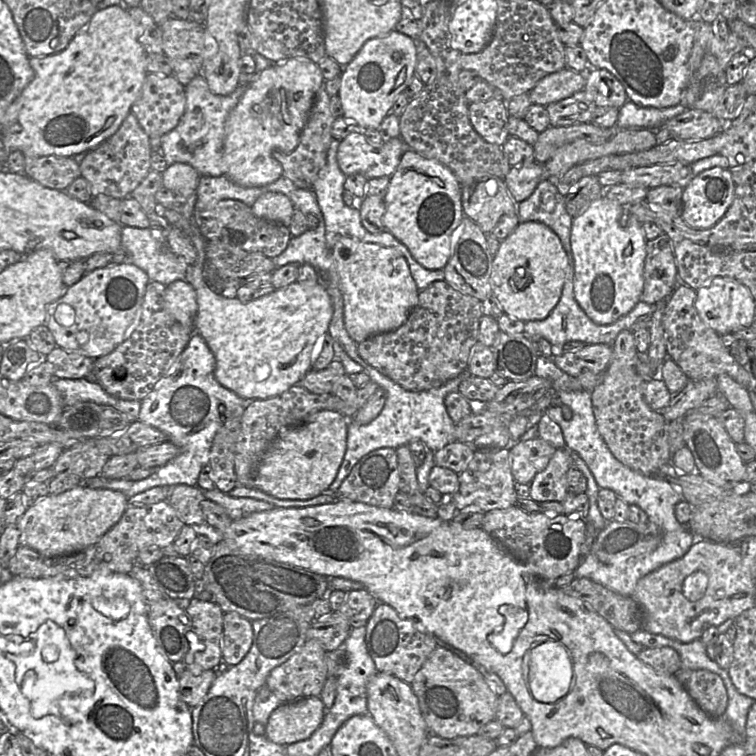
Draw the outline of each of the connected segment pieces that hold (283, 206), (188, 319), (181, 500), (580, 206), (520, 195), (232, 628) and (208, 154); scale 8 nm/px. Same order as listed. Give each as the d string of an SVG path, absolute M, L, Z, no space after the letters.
M266 192L251 206L255 217L289 227L294 214L290 199L278 192Z
M177 280L166 286L165 309L184 328L194 331L194 321L198 310L196 292L185 280Z
M175 485L171 487L171 494L167 502L174 508L181 521L192 527L205 524L201 509L201 502L205 499L203 491L198 486Z
M595 175L584 176L565 196L565 207L571 217L582 214L589 205L602 196L602 186Z
M537 162L511 167L504 178L507 189L516 203L530 197L542 180L545 180L544 164Z
M235 612L223 615L222 661L237 665L249 652L253 642L251 621Z
M202 74L195 76L185 87L186 108L178 125L161 137L162 153L167 165L186 163L196 169L201 176L225 175L223 155L225 123L248 87L249 85L238 85L231 94L219 96L211 92Z

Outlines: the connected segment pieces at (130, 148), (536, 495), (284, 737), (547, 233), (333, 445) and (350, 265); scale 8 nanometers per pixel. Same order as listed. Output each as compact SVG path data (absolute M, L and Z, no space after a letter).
M129 113L118 131L94 149L85 153L79 163L81 176L90 185L92 197L106 195L124 199L141 183L151 170L150 137L133 113Z
M558 448L551 457L547 467L537 473L530 483L530 498L537 503L563 502L567 493L567 473L573 466L571 452L568 448Z
M319 697L283 703L270 714L264 736L284 746L305 740L321 724L324 714L325 707Z
M536 221L520 223L494 255L492 294L505 314L524 322L543 320L560 300L569 266L569 257L553 230Z
M322 410L303 424L283 430L264 453L255 471L254 488L283 500L309 500L323 494L343 461L348 422L338 412Z
M341 237L331 249L344 301L344 325L356 342L401 327L418 303L419 289L405 257L395 248Z

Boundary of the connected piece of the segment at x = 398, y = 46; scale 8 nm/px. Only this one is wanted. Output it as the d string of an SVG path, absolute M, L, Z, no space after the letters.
M395 30L386 36L367 40L354 58L342 67L338 96L343 108L343 117L346 120L354 120L361 128L378 130L383 119L391 112L397 96L406 89L415 75L416 58L417 51L414 41Z

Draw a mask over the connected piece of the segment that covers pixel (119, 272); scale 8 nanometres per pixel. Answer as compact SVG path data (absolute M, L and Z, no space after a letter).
M132 263L117 264L85 273L80 281L66 288L63 296L47 307L45 326L51 331L56 346L92 359L111 353L138 324L140 307L149 281L146 272Z

